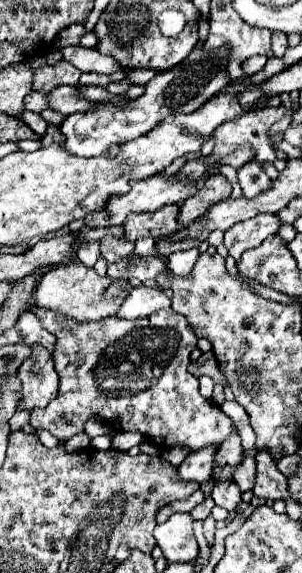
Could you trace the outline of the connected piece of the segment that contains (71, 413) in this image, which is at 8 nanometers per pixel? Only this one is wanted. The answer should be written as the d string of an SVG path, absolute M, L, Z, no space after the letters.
M33 308L41 324L57 336L57 346L53 352L55 370L59 374L59 394L43 410L33 410L29 424L33 428L43 428L51 432L61 444L83 432L83 426L91 418L105 418L107 424L117 430L135 430L145 438L153 438L159 448L187 448L191 454L209 446L221 446L233 432L237 432L233 420L221 412L209 400L199 394L199 382L187 372L189 354L197 346L197 336L189 328L183 316L177 316L171 308L157 312L145 320L121 320L117 316L103 318L89 324L65 324L65 320L55 320L57 314Z

